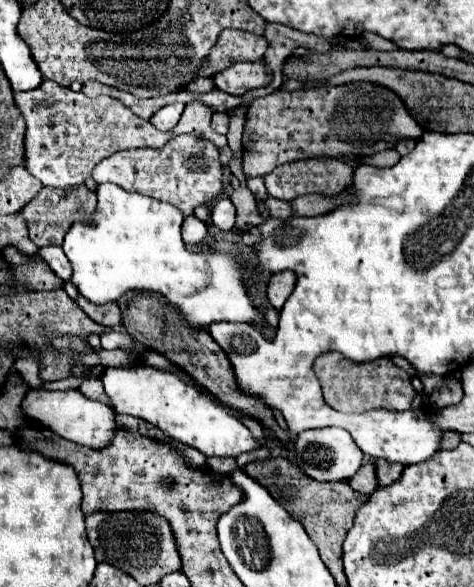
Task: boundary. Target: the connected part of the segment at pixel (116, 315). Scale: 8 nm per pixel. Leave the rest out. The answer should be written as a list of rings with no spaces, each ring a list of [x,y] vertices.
[[[79,296],[79,302],[77,302],[77,304],[81,306],[81,310],[83,310],[93,322],[97,322],[97,324],[101,324],[101,326],[105,326],[105,328],[111,328],[111,330],[115,330],[115,328],[121,326],[121,308],[119,308],[117,304],[95,306],[95,304],[91,304],[89,300],[85,300],[83,296]]]

